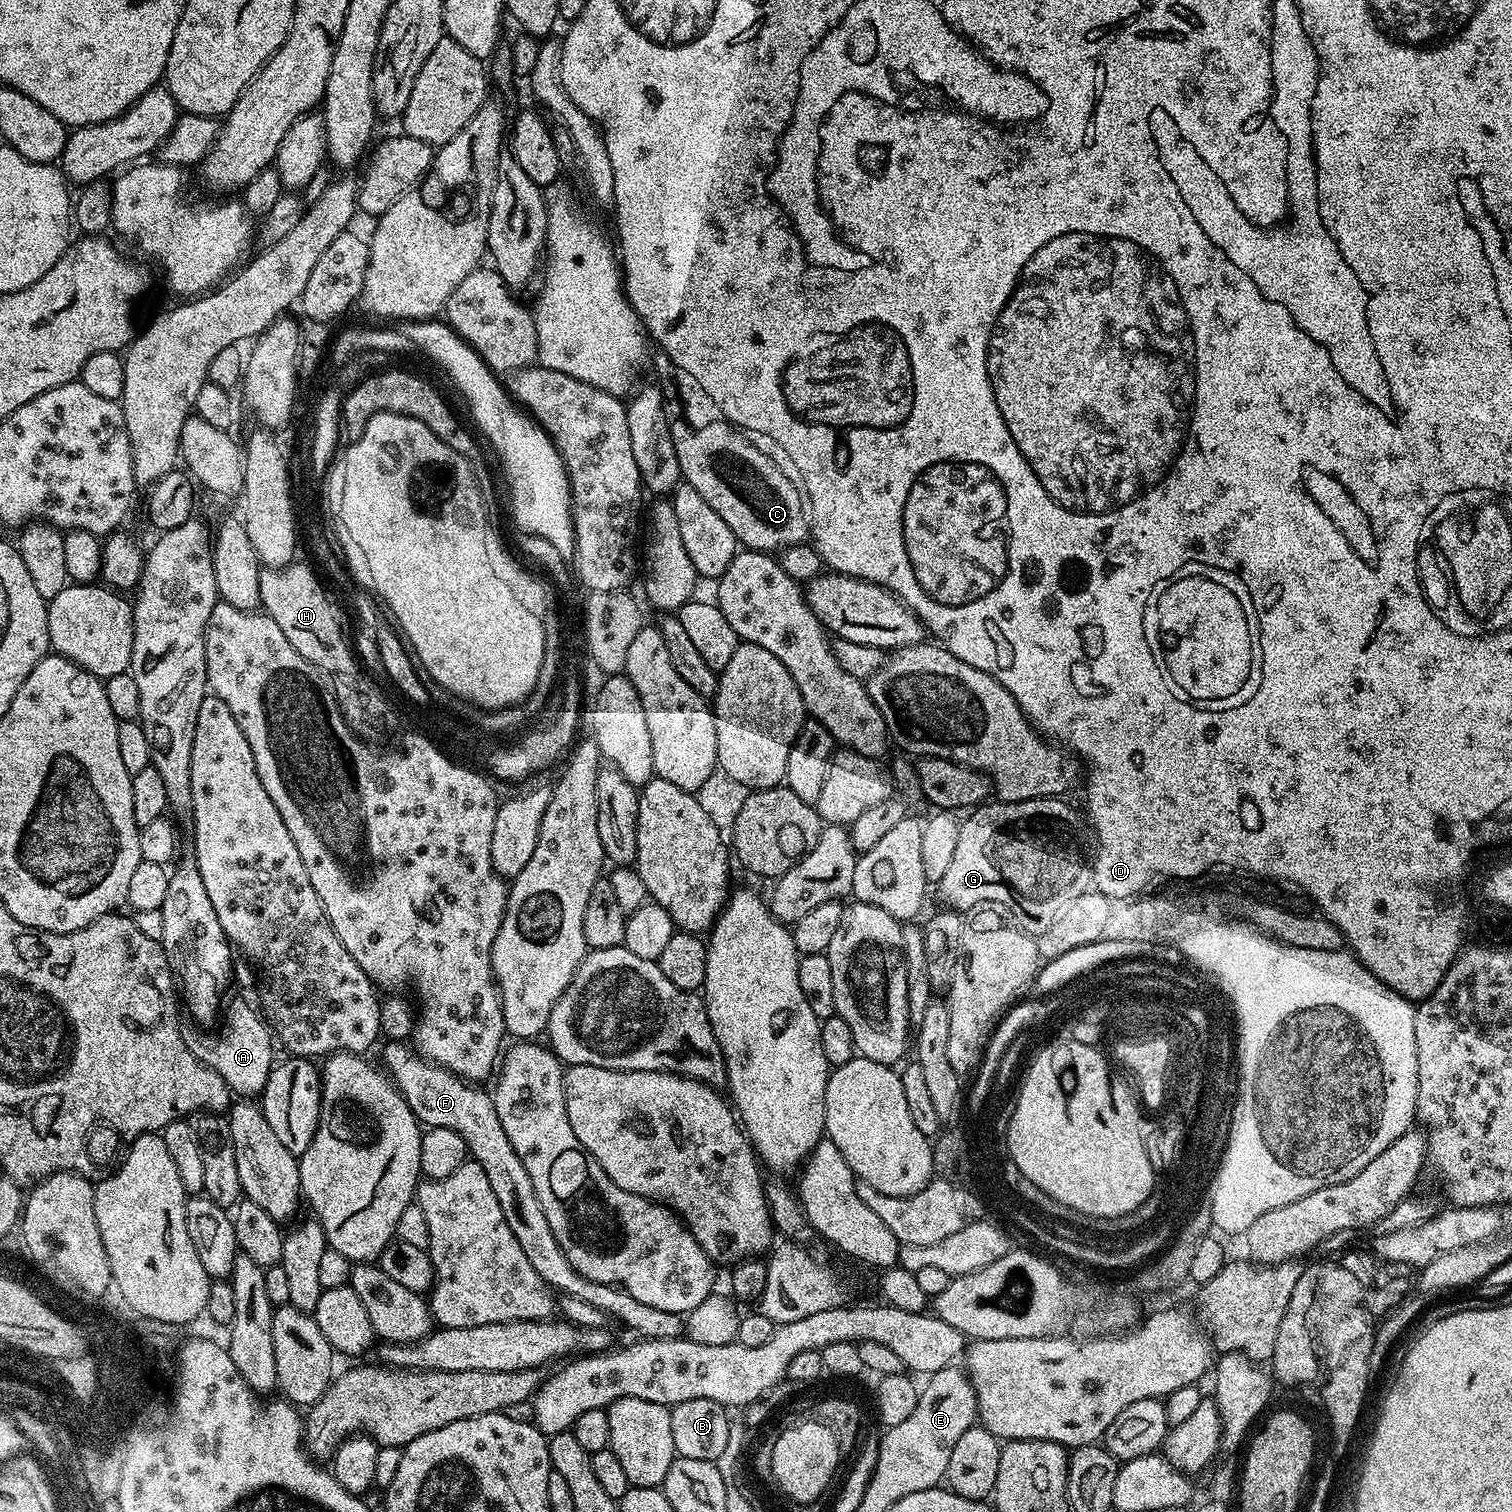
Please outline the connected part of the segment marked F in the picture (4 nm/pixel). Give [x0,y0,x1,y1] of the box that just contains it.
[383,1039,686,1340]

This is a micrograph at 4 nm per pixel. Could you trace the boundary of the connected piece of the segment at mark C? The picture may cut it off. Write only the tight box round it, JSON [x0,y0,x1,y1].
[664,394,810,554]

